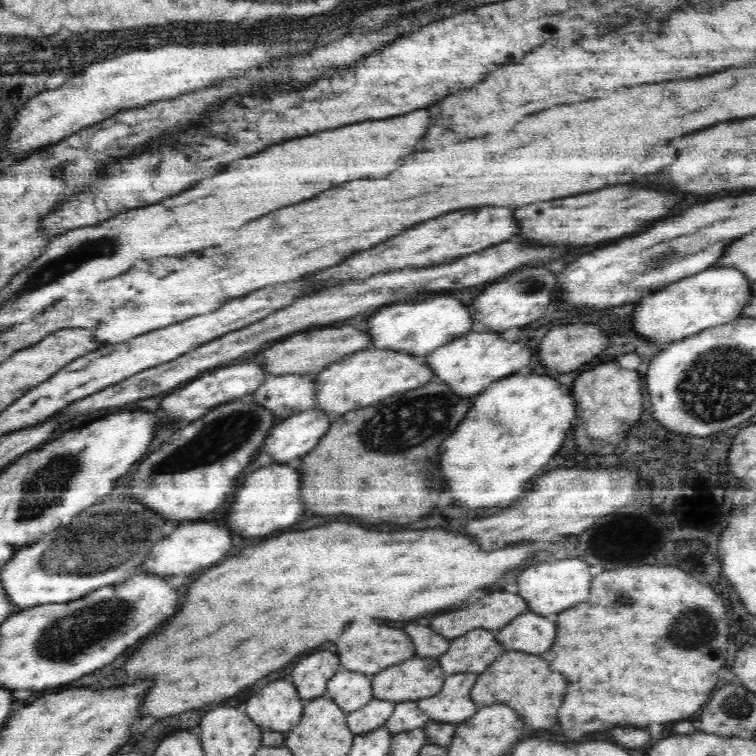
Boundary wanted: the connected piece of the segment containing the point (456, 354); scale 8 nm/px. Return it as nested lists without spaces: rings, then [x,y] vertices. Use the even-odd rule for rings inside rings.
[[[471,332],[448,344],[436,348],[430,354],[424,356],[430,371],[434,371],[434,380],[446,382],[448,387],[460,396],[474,396],[480,394],[484,388],[488,388],[496,378],[518,373],[528,360],[534,349],[526,345],[526,342],[512,342],[504,340],[500,333],[488,332]]]

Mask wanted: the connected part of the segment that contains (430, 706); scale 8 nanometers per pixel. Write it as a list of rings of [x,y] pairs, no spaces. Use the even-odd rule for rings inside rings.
[[[464,673],[448,676],[440,694],[422,698],[416,703],[432,721],[459,724],[474,716],[474,712],[478,712],[470,696],[476,678],[476,674]]]

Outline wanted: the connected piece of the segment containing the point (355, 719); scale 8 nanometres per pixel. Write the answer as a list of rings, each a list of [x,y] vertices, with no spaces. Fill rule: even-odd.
[[[373,698],[366,706],[347,713],[347,725],[355,735],[384,727],[394,710],[394,706],[396,706],[394,701]]]

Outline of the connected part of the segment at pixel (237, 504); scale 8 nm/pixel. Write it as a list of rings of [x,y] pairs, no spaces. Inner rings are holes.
[[[274,462],[267,468],[262,467],[244,478],[242,488],[237,488],[228,499],[230,512],[227,512],[227,517],[224,518],[233,534],[246,538],[266,536],[272,534],[274,530],[288,528],[302,518],[304,500],[300,490],[300,472],[292,466],[295,464]]]

